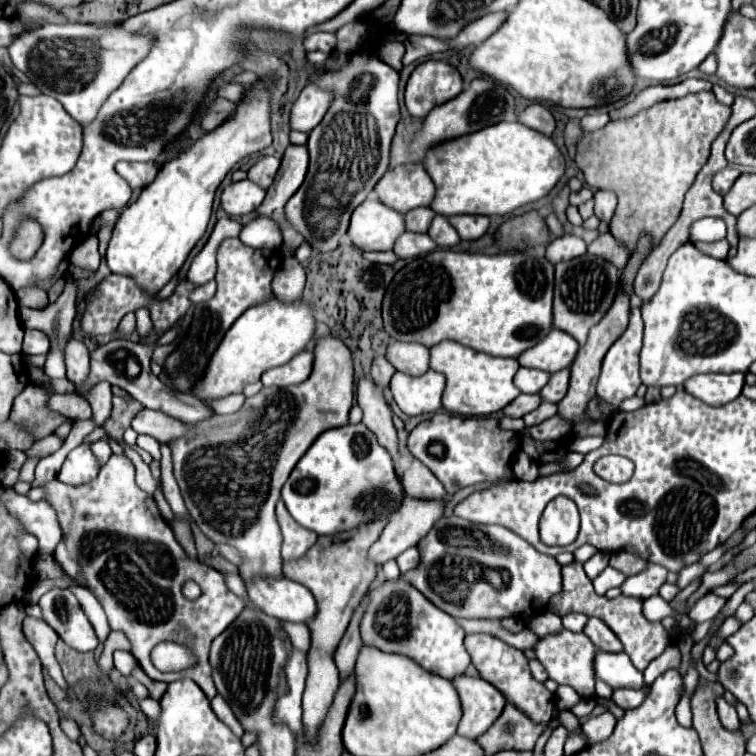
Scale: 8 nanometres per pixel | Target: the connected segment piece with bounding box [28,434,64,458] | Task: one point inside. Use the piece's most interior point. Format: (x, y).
(51, 443)

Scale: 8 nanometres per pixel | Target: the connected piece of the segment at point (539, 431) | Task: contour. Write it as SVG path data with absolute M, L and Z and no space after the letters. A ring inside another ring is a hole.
M552 416L548 420L544 420L542 424L538 424L536 428L530 428L530 436L538 442L546 442L546 440L560 440L566 434L570 434L572 424L568 424L564 418L560 416Z

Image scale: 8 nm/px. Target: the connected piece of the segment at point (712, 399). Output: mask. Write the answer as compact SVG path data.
M700 374L684 382L686 392L710 406L722 406L738 398L744 386L744 374Z

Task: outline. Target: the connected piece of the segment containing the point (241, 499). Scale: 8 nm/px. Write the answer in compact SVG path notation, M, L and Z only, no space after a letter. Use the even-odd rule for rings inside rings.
M326 336L318 340L314 354L316 354L314 368L306 382L286 388L264 386L258 394L246 398L246 402L238 412L226 416L214 414L196 424L186 424L188 432L182 438L168 442L172 450L174 478L180 486L182 498L186 502L192 520L212 542L230 544L242 554L244 560L238 568L246 584L252 584L256 578L282 576L282 558L280 558L282 534L274 516L276 502L280 500L280 488L288 480L296 462L304 456L310 444L324 430L348 424L348 412L354 400L354 368L352 368L350 350L344 346L342 340Z

